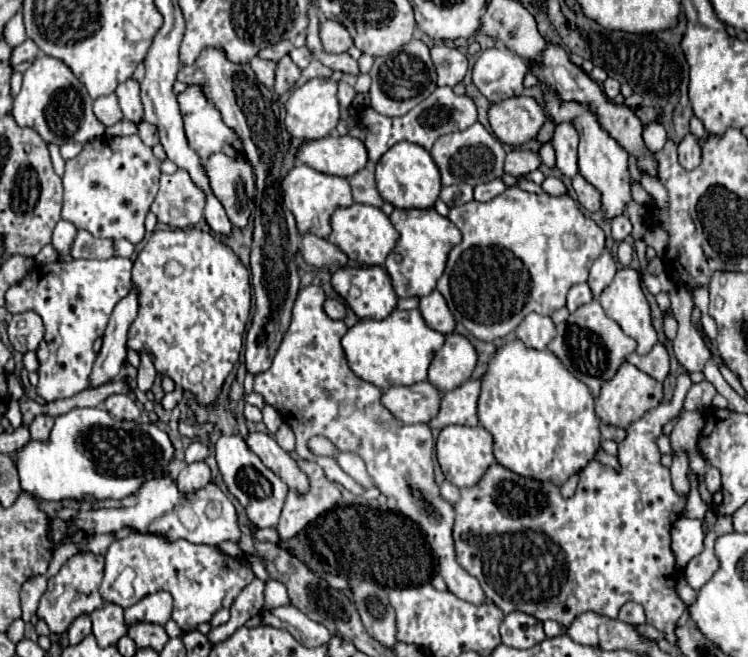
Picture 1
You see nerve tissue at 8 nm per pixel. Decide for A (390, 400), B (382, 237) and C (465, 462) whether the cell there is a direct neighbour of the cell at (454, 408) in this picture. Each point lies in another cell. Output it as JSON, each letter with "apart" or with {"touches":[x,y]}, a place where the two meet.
{"A":{"touches":[438,409]},"B":"apart","C":{"touches":[458,424]}}

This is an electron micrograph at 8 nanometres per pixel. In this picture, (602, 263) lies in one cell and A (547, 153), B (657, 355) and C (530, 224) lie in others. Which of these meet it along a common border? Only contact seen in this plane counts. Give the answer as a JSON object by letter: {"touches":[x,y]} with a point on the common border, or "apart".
{"A":"apart","B":"apart","C":{"touches":[593,263]}}

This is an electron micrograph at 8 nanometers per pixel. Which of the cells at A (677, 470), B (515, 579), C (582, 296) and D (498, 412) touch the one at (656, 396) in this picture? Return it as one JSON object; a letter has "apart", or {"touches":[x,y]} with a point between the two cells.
{"A":"apart","B":{"touches":[642,415]},"C":"apart","D":{"touches":[595,412]}}

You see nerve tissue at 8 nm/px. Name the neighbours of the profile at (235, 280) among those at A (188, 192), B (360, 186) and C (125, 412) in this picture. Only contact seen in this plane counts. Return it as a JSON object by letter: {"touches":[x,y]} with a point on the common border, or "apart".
{"A":{"touches":[177,228]},"B":"apart","C":"apart"}

